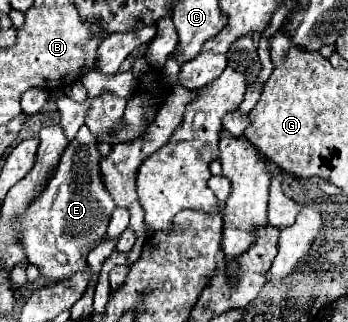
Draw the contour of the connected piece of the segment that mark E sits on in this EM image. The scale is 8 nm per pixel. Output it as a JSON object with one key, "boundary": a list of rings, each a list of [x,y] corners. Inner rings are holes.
{"boundary":[[[82,126],[64,150],[56,174],[48,182],[44,194],[30,206],[26,218],[18,218],[18,242],[22,242],[28,262],[38,266],[44,280],[58,282],[86,270],[90,244],[96,242],[108,228],[116,206],[100,180],[100,158],[94,134]]]}

